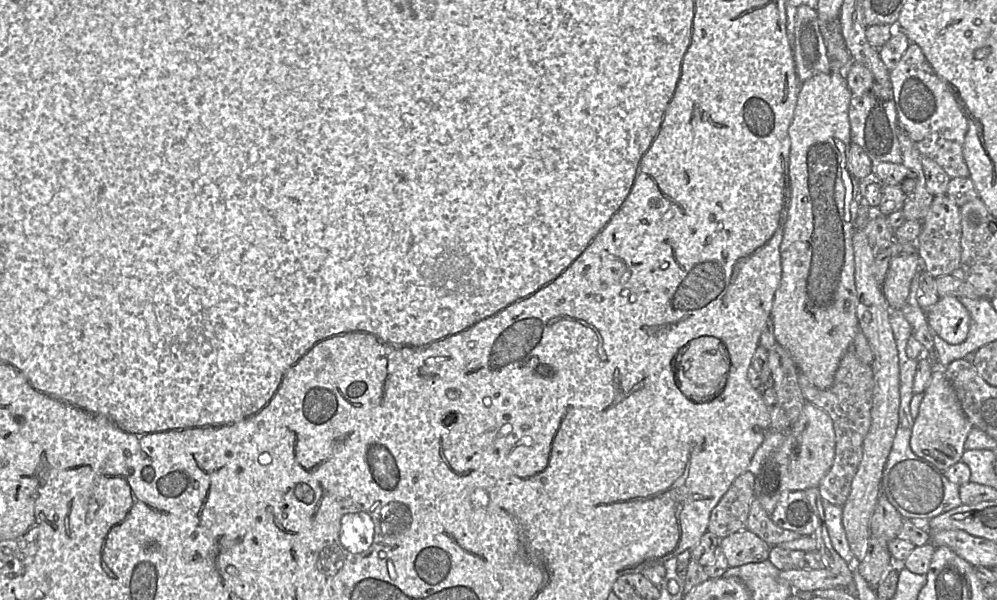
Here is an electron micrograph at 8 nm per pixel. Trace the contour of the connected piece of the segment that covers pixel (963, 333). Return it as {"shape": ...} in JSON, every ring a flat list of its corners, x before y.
{"shape":[[940,297,936,304,924,311,931,331,947,343,960,344,967,338,971,318,958,298]]}

